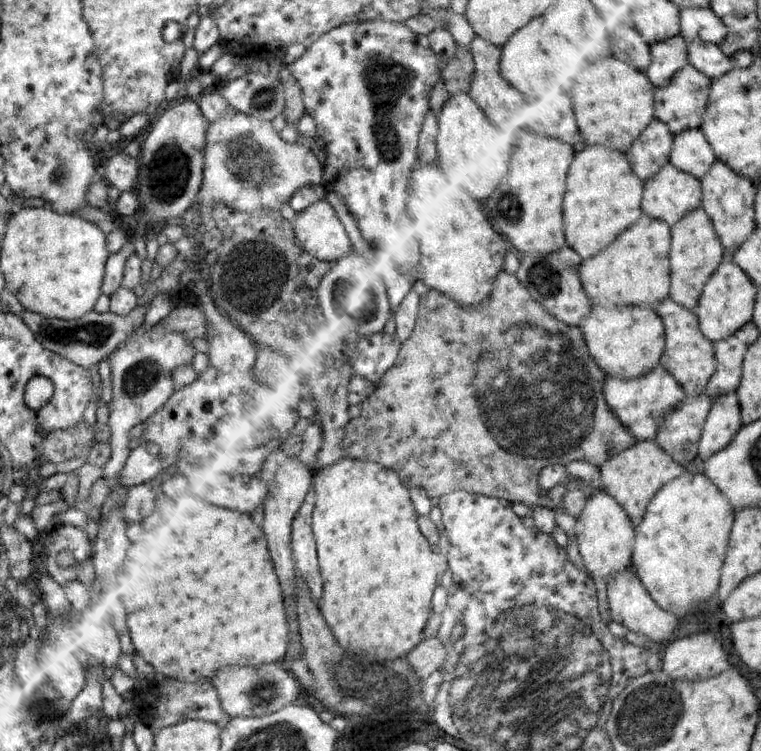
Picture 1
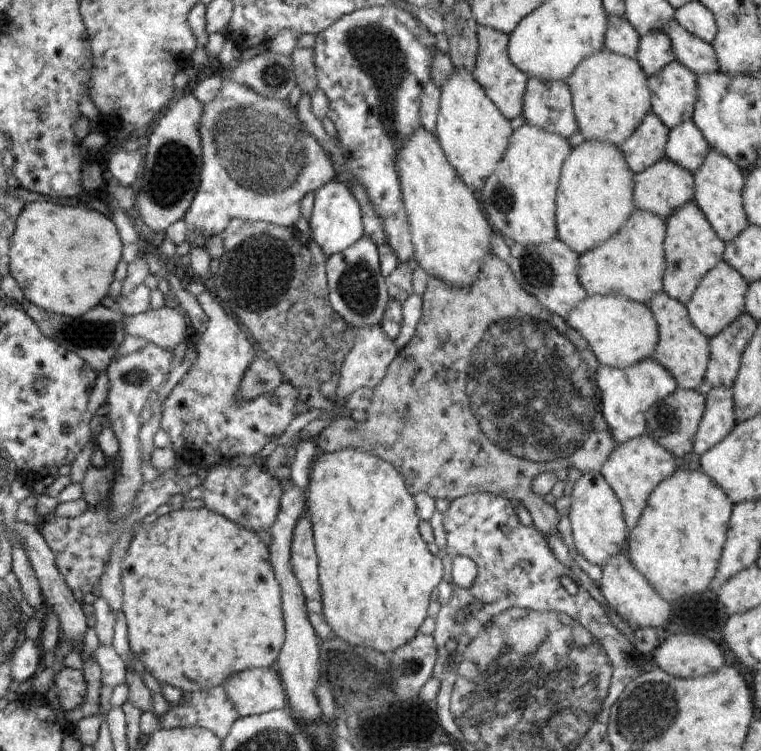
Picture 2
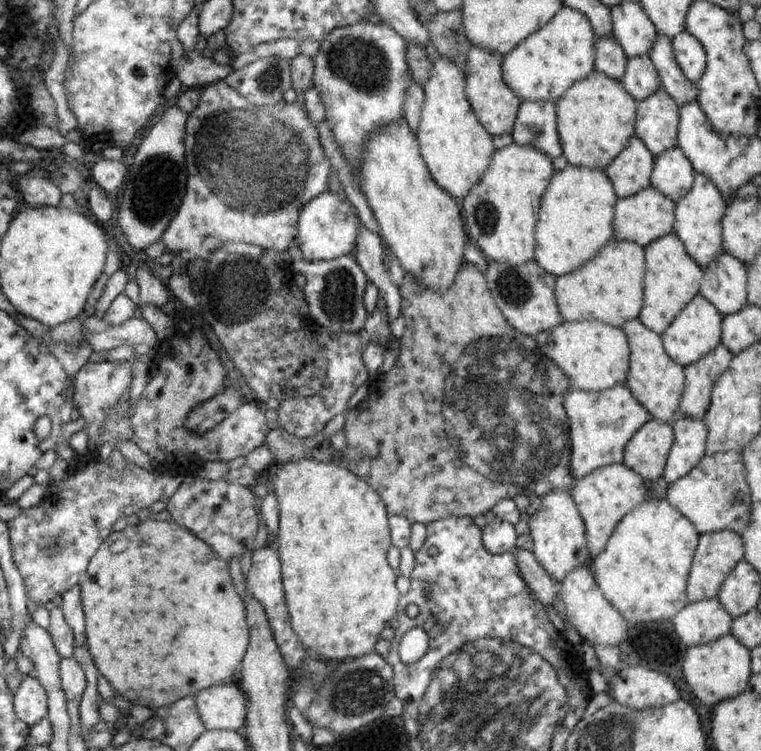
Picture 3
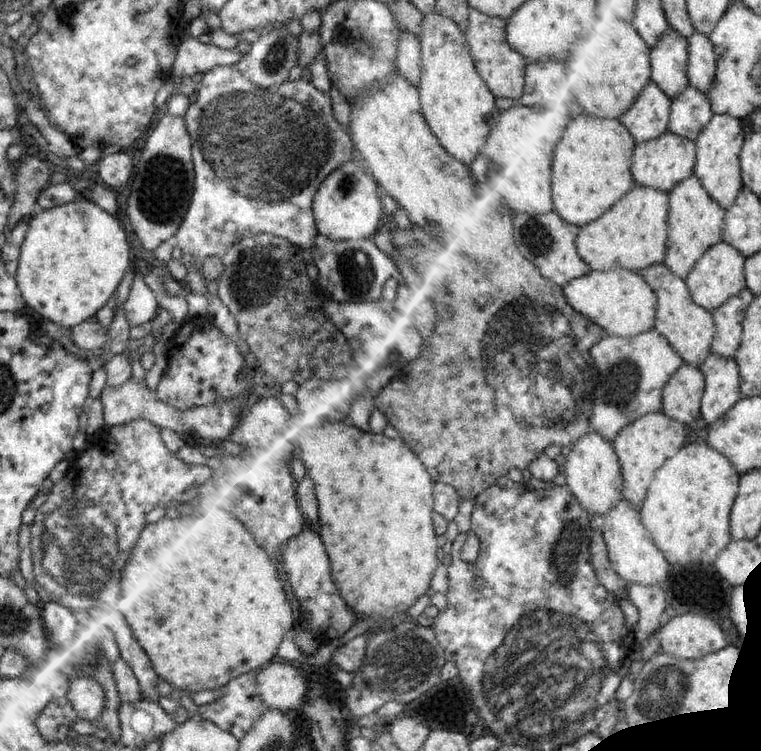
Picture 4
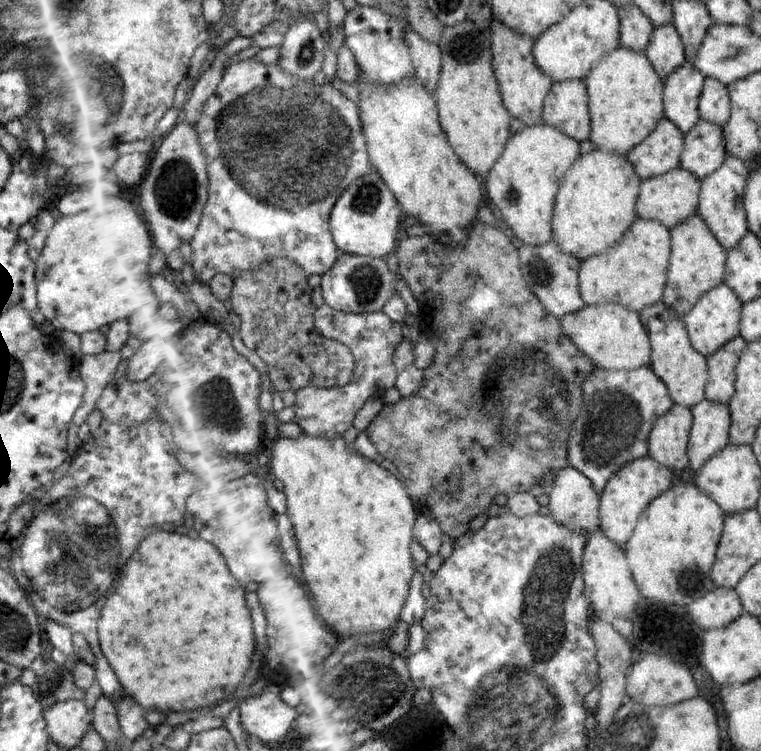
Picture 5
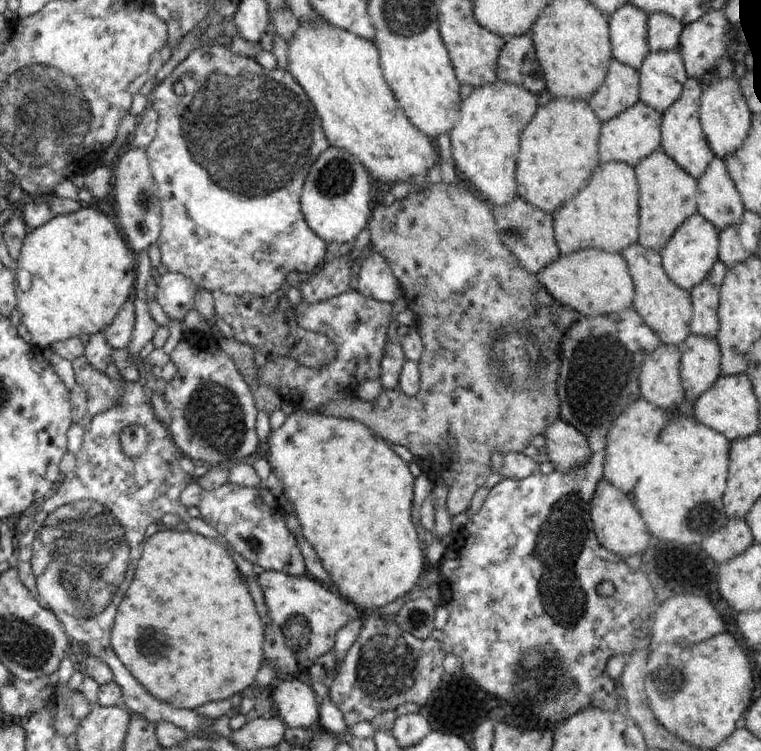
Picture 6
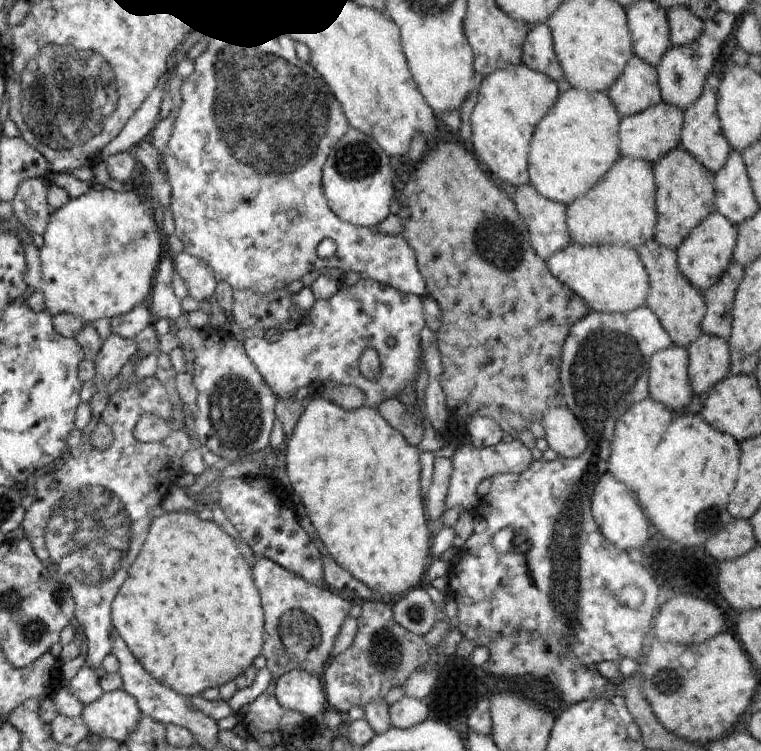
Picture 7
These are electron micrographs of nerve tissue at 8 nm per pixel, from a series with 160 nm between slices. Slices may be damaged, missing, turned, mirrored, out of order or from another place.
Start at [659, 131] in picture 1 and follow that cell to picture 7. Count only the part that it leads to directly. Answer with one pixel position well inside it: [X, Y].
[638, 89]

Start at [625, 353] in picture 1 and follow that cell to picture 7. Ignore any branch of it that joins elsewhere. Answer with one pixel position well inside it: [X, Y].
[609, 279]

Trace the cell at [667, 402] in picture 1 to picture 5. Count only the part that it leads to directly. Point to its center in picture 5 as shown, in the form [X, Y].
[618, 410]

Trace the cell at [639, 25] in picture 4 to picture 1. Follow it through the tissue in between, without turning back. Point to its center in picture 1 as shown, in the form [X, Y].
[668, 56]

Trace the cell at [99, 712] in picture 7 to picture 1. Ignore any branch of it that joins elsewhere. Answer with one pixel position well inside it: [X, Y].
[68, 676]

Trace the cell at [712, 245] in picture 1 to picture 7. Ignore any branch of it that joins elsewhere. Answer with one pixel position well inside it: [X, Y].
[685, 189]

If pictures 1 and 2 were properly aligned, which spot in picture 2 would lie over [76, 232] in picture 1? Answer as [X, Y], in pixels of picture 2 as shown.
[80, 227]

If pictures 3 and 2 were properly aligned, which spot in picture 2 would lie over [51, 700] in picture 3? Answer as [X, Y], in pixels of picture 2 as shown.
[95, 693]

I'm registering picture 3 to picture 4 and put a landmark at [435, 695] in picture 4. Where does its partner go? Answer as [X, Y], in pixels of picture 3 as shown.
[386, 725]

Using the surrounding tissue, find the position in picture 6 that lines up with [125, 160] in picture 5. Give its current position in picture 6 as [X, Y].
[90, 176]

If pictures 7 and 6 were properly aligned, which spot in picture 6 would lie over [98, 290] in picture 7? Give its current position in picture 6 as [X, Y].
[82, 309]

